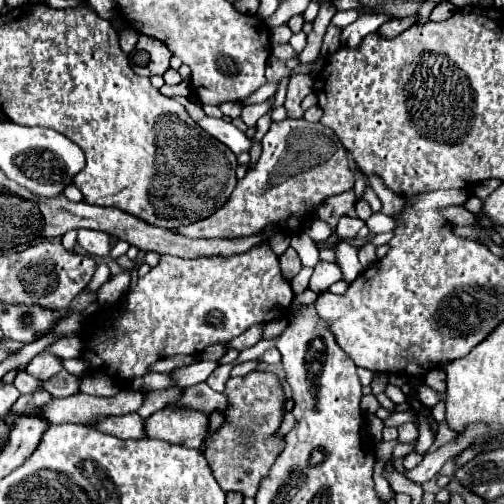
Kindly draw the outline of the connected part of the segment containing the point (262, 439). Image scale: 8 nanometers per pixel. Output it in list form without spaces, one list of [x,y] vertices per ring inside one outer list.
[[[257,370],[241,378],[229,378],[225,384],[225,396],[229,400],[225,422],[217,432],[205,438],[203,456],[213,472],[213,478],[225,492],[233,490],[243,496],[255,496],[261,480],[269,474],[273,462],[285,446],[285,440],[275,436],[283,422],[285,392],[273,372]]]

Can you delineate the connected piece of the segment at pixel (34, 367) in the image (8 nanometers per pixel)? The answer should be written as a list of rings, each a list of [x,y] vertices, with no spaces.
[[[39,354],[39,356],[35,356],[35,358],[27,364],[25,370],[27,370],[31,376],[39,378],[39,380],[47,380],[47,378],[51,378],[53,374],[57,374],[57,372],[63,370],[59,362],[61,362],[61,358],[57,358],[57,356],[53,356],[53,354]]]

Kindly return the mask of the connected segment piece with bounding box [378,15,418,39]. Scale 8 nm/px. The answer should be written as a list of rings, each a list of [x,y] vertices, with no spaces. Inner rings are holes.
[[[418,15],[409,16],[400,20],[391,20],[379,28],[378,32],[385,38],[392,39],[416,23]]]

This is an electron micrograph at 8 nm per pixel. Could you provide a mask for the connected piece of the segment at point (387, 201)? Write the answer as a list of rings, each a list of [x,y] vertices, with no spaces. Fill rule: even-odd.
[[[369,176],[370,185],[382,203],[381,212],[388,216],[398,214],[404,208],[406,199],[397,194],[393,194],[378,176]]]

